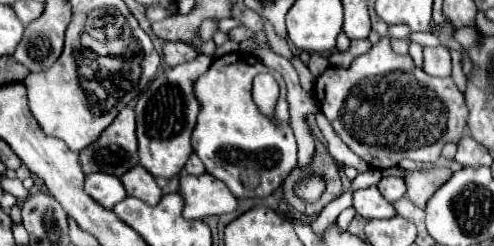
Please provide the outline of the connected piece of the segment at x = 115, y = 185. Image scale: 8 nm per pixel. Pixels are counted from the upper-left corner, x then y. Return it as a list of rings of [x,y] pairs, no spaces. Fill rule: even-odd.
[[[90,174],[86,178],[86,192],[90,194],[90,198],[94,198],[100,206],[106,206],[108,210],[112,210],[114,204],[118,204],[126,196],[122,182],[116,176],[108,174]]]

